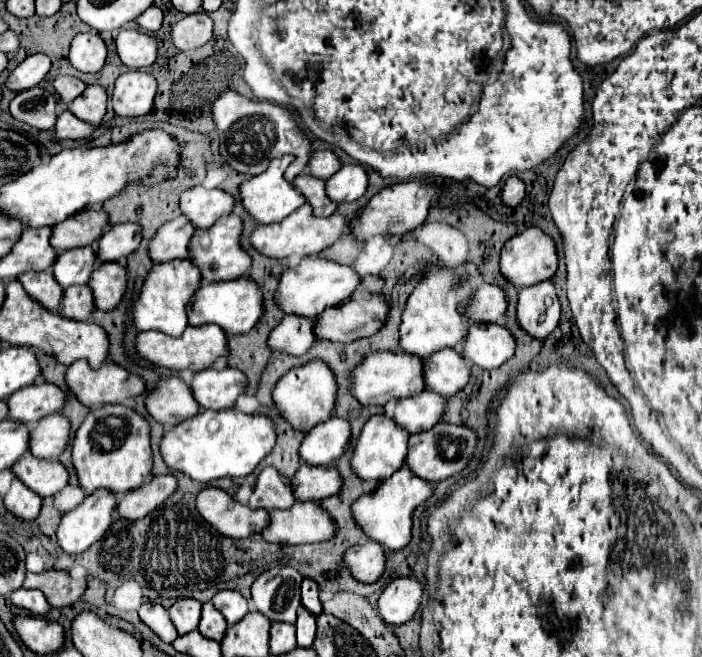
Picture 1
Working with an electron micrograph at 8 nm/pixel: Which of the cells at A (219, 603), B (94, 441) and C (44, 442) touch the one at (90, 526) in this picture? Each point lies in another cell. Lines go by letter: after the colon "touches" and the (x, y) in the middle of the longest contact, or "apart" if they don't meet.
A: apart
B: touches (104, 490)
C: apart

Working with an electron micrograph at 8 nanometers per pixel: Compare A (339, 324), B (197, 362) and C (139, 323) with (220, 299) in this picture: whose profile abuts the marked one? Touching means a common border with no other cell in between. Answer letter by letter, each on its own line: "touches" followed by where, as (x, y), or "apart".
A: apart
B: touches (209, 323)
C: touches (187, 302)

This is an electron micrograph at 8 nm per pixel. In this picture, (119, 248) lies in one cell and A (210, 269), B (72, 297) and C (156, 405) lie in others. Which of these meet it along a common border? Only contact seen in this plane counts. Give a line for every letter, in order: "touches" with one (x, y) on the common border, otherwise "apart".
A: apart
B: apart
C: apart

